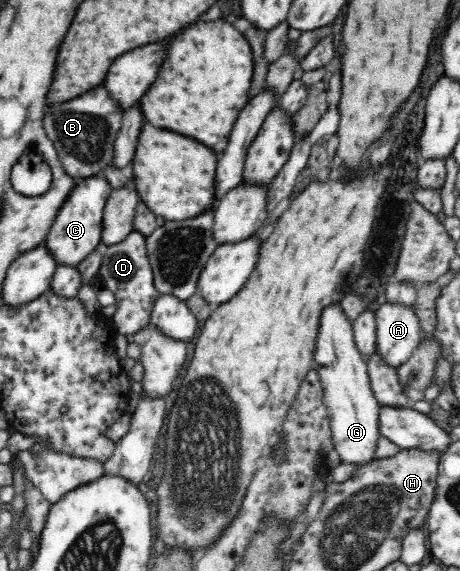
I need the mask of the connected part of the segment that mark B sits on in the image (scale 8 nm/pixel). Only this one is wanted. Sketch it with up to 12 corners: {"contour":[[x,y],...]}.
{"contour":[[103,84],[47,104],[67,174],[102,175],[124,114]]}

